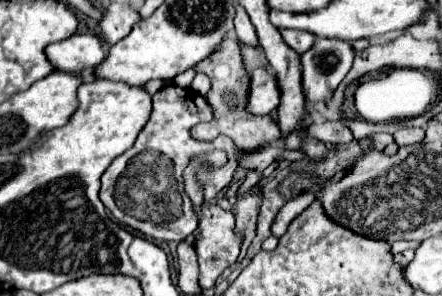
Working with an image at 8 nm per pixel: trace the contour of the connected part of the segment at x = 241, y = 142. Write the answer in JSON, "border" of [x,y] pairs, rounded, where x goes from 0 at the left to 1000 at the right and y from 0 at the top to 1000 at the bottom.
{"border":[[[516,108],[516,122],[507,122],[507,149],[498,149],[498,162],[489,176],[480,176],[480,189],[471,189],[471,203],[457,203],[439,230],[443,243],[462,243],[480,277],[475,311],[466,318],[466,338],[484,365],[484,412],[439,426],[434,466],[480,480],[493,453],[511,453],[529,473],[534,493],[543,493],[552,507],[575,507],[593,486],[624,480],[633,466],[633,439],[629,439],[624,412],[611,405],[611,392],[570,392],[552,372],[557,318],[561,318],[561,264],[557,264],[557,236],[548,230],[548,189],[543,189],[543,162],[538,162],[534,135],[538,135],[534,115]]]}

